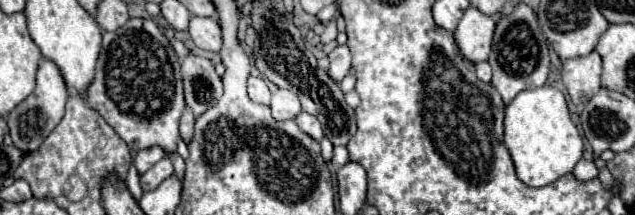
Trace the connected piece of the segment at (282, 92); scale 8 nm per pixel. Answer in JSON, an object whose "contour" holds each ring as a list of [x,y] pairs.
{"contour":[[[277,89],[273,93],[271,99],[271,111],[275,121],[287,121],[287,119],[295,119],[301,113],[301,103],[299,97],[287,89]]]}

